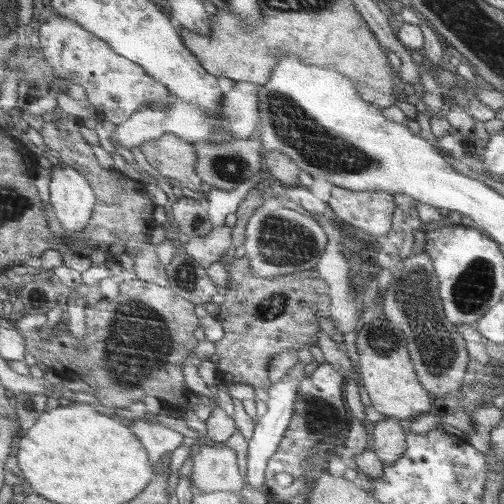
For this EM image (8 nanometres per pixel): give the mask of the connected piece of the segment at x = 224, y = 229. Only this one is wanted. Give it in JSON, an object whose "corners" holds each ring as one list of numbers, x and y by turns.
{"corners":[[227,225,221,226,206,236,190,239,186,246,186,253,208,269,225,256,230,246,233,246,233,240,233,228]]}

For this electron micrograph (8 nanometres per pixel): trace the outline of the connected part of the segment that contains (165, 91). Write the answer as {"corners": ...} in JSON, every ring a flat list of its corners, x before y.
{"corners":[[57,16,41,26,40,34,46,58,62,78,85,88,104,120,120,125,128,122,135,112,147,109,156,100,166,100,170,96,171,90,167,84,154,78,141,64,116,52,107,40,86,30,76,20]]}

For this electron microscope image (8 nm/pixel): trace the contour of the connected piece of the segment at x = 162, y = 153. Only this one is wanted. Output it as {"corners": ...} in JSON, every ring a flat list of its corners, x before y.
{"corners":[[169,133,140,146,149,164,163,176,174,178,193,191,201,191,204,180,198,176,199,154,191,142]]}

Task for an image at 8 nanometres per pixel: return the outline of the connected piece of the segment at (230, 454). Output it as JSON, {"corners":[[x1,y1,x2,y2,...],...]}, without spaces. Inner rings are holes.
{"corners":[[211,443,198,449,194,457,192,480,202,493,241,492,243,479,234,448]]}

